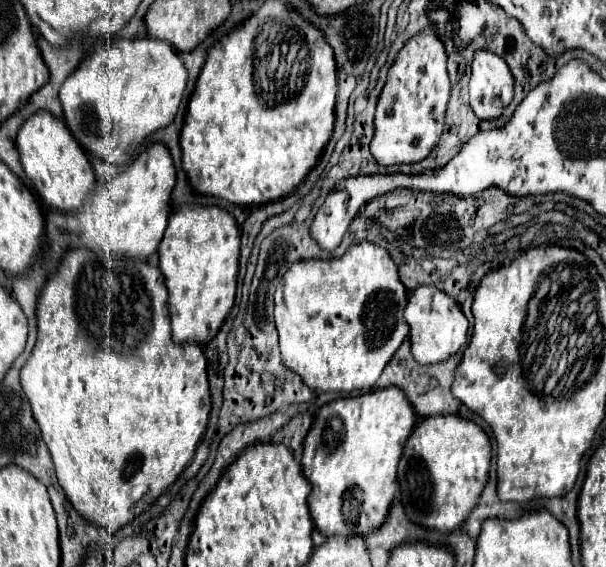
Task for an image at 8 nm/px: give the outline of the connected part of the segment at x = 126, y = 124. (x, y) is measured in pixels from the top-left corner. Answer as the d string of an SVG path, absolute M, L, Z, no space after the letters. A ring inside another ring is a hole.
M114 38L114 48L103 48L102 40L97 40L87 56L73 74L65 78L59 90L59 100L67 128L73 138L89 154L97 154L113 166L127 164L135 154L135 148L155 130L165 128L173 122L183 90L187 84L187 70L173 46L157 38Z

